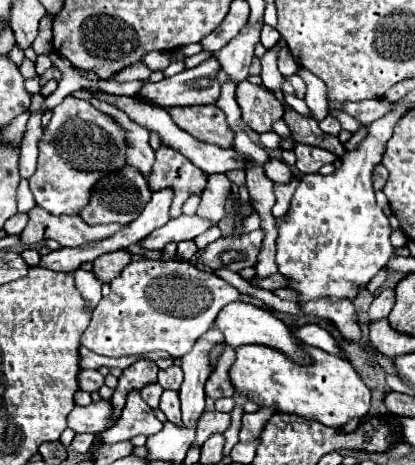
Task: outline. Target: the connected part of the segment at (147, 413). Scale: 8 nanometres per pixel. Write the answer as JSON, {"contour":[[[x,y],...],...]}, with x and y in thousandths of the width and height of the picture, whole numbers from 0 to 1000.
{"contour":[[[325,839],[325,843],[306,847],[306,865],[301,865],[301,877],[296,877],[282,912],[267,916],[263,925],[243,929],[239,942],[248,951],[296,951],[296,946],[316,946],[320,938],[335,938],[335,933],[364,938],[364,933],[383,929],[388,920],[393,920],[393,912],[373,899],[369,882],[354,877],[354,869],[345,869],[335,839]]]}

